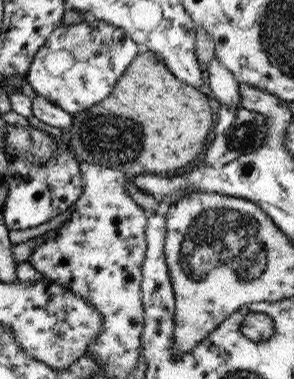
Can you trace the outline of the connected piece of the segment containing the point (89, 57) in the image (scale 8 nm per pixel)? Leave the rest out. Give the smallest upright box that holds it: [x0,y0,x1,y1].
[24,17,137,115]

